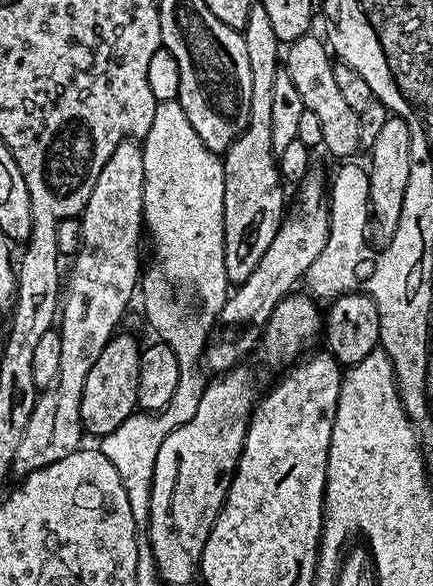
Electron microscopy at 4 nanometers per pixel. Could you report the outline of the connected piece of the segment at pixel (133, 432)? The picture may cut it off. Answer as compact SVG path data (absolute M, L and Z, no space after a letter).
M160 280L157 286L148 286L144 290L144 314L152 322L160 322L164 330L168 330L166 341L180 361L180 379L178 388L174 388L174 396L164 410L155 412L137 412L131 414L125 422L118 424L114 432L103 435L99 439L98 449L101 454L114 464L118 471L118 480L122 480L122 488L126 488L126 500L130 500L130 512L134 512L137 527L148 525L150 512L150 492L154 480L154 460L158 460L158 448L162 448L162 440L170 436L194 412L198 412L198 400L202 400L202 392L206 385L205 371L202 369L204 345L208 343L208 335L213 326L200 326L194 314L184 312L184 304L171 294L169 283Z

